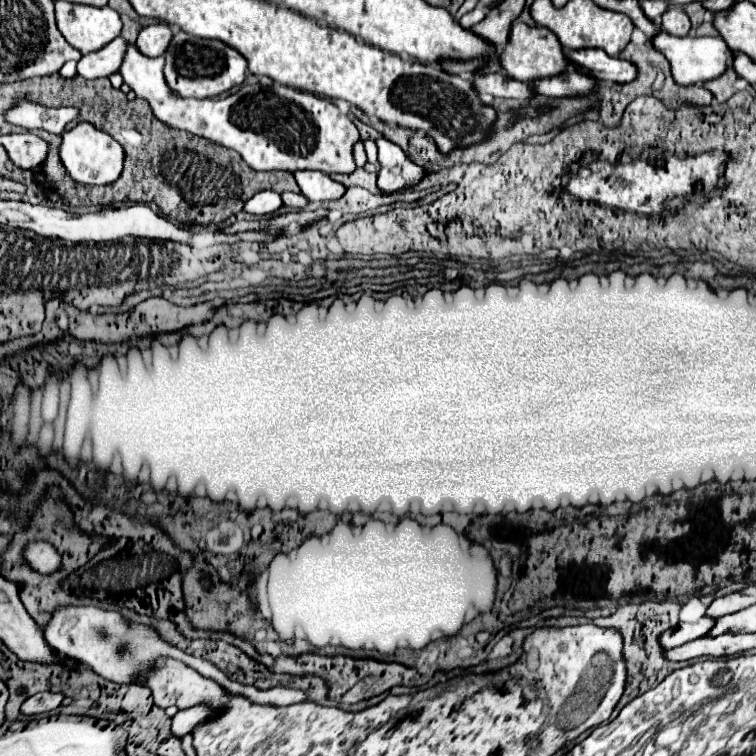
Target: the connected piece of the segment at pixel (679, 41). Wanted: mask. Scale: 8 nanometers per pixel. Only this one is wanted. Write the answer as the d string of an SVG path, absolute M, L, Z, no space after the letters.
M660 32L654 40L652 40L654 48L660 50L666 60L672 66L672 76L676 80L676 84L680 86L692 86L692 84L704 84L708 80L714 80L718 76L722 76L728 68L728 62L732 62L734 52L724 44L722 38L714 36L714 38L698 38L698 36L672 36L668 32Z

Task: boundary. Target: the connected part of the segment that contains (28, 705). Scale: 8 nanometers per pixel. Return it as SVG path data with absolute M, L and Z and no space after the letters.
M40 692L40 694L34 694L28 700L24 700L20 712L26 716L50 712L50 710L58 708L62 704L62 700L64 700L64 694L60 694L60 692Z

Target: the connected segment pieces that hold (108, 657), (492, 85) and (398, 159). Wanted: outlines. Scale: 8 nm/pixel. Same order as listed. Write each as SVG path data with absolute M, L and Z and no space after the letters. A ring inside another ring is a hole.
M66 606L66 608L58 608L54 612L54 618L50 620L50 624L44 628L44 636L46 636L48 644L54 646L60 654L76 658L76 660L88 664L102 678L112 680L112 682L120 682L120 684L132 684L132 672L136 672L136 668L144 668L146 672L150 672L154 668L152 660L156 660L156 656L172 656L174 660L180 660L186 666L194 668L204 678L216 680L216 684L220 684L230 696L232 694L234 696L244 696L246 700L252 700L254 704L288 706L288 704L302 702L306 698L306 694L302 690L294 690L294 688L276 686L276 688L270 688L270 690L258 690L254 686L244 686L244 684L232 682L226 674L222 674L208 660L190 656L190 654L178 650L176 646L166 644L162 638L158 638L158 634L152 628L148 628L148 626L130 626L118 612L108 612L108 610L94 608L94 606ZM120 644L128 644L128 648L132 648L132 652L128 652L128 656L120 656L116 652L116 648L120 648Z
M480 74L480 76L474 76L472 78L474 82L474 88L476 92L480 94L492 94L492 96L498 96L498 98L516 98L516 100L530 100L536 96L534 88L530 84L524 84L520 80L512 80L504 74Z
M380 138L376 140L376 146L378 146L378 162L382 166L378 174L380 190L394 192L422 180L424 170L414 162L410 162L396 144L392 144L386 138Z

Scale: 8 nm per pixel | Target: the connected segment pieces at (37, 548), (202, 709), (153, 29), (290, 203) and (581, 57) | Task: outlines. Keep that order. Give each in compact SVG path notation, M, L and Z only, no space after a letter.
M48 542L28 544L24 550L24 556L32 564L32 568L36 568L42 574L50 574L50 572L58 570L58 566L60 566L60 556L54 550L54 546Z
M196 704L196 706L190 706L190 708L184 708L184 710L178 710L176 716L172 718L172 732L176 736L186 736L186 734L192 734L196 726L208 722L212 716L216 716L220 710L218 708L212 708L208 704Z
M160 22L160 24L152 24L152 26L144 26L138 34L136 40L136 48L144 54L144 56L162 56L164 50L168 48L168 42L172 38L172 30L168 24Z
M284 192L282 200L284 200L284 206L288 206L292 212L300 212L310 204L304 194L292 194L292 192Z
M582 48L582 50L568 50L568 60L576 70L582 70L584 74L596 78L596 80L610 80L628 84L636 80L636 66L628 60L610 58L604 50L594 48Z

